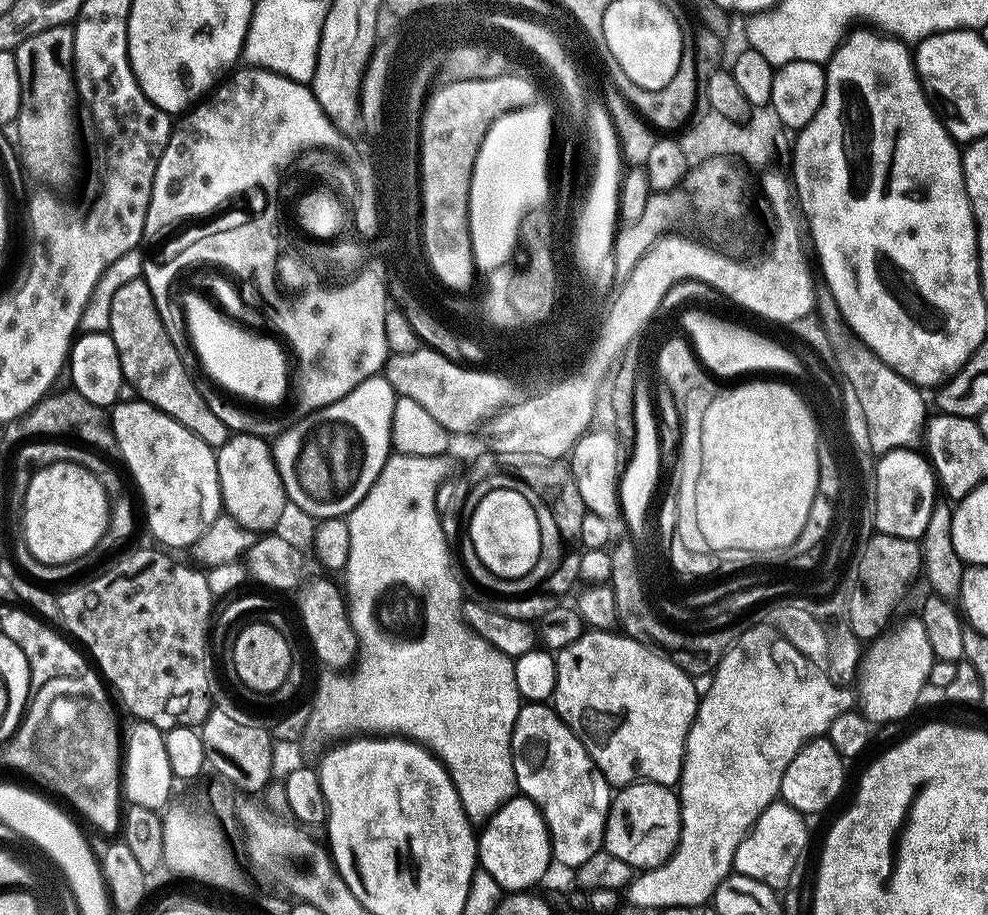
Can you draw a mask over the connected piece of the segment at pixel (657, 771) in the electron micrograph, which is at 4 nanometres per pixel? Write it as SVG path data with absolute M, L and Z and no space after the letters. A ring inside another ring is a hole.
M586 630L570 646L566 646L561 652L555 653L556 657L556 694L554 697L554 707L556 712L570 726L572 733L586 746L590 758L602 770L602 774L608 783L613 786L623 786L634 784L641 780L649 780L655 784L667 784L669 786L679 785L680 772L684 769L684 747L688 741L688 731L684 729L684 716L696 716L698 707L698 697L695 694L695 682L692 680L684 684L684 679L689 673L685 669L680 669L675 659L661 654L655 647L649 646L642 640L635 640L632 636L626 636L616 630L599 631Z

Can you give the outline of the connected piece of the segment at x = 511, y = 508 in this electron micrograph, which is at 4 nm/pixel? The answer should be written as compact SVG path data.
M498 489L486 494L471 520L467 521L466 536L472 540L478 558L501 581L519 580L521 576L530 574L530 570L534 570L534 562L538 562L538 518L530 502L514 490Z

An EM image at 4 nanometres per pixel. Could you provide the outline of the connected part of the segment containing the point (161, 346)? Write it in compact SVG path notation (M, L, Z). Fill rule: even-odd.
M139 278L121 286L114 293L110 305L110 322L107 333L114 346L118 346L118 362L122 362L122 374L127 387L133 388L139 399L153 404L162 414L174 418L190 434L198 434L206 446L218 450L230 435L226 422L206 406L206 398L198 394L198 386L193 373L188 373L176 344L172 341L169 325L162 315L162 309L154 302L147 279Z

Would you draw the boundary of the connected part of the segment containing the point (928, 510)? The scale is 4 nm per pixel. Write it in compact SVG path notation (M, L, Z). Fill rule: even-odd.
M911 447L896 448L892 452L883 453L875 461L877 498L874 501L874 524L876 522L875 531L881 536L919 541L926 526L930 526L930 516L938 503L938 481L931 463L921 453L920 457L912 451L916 450Z

